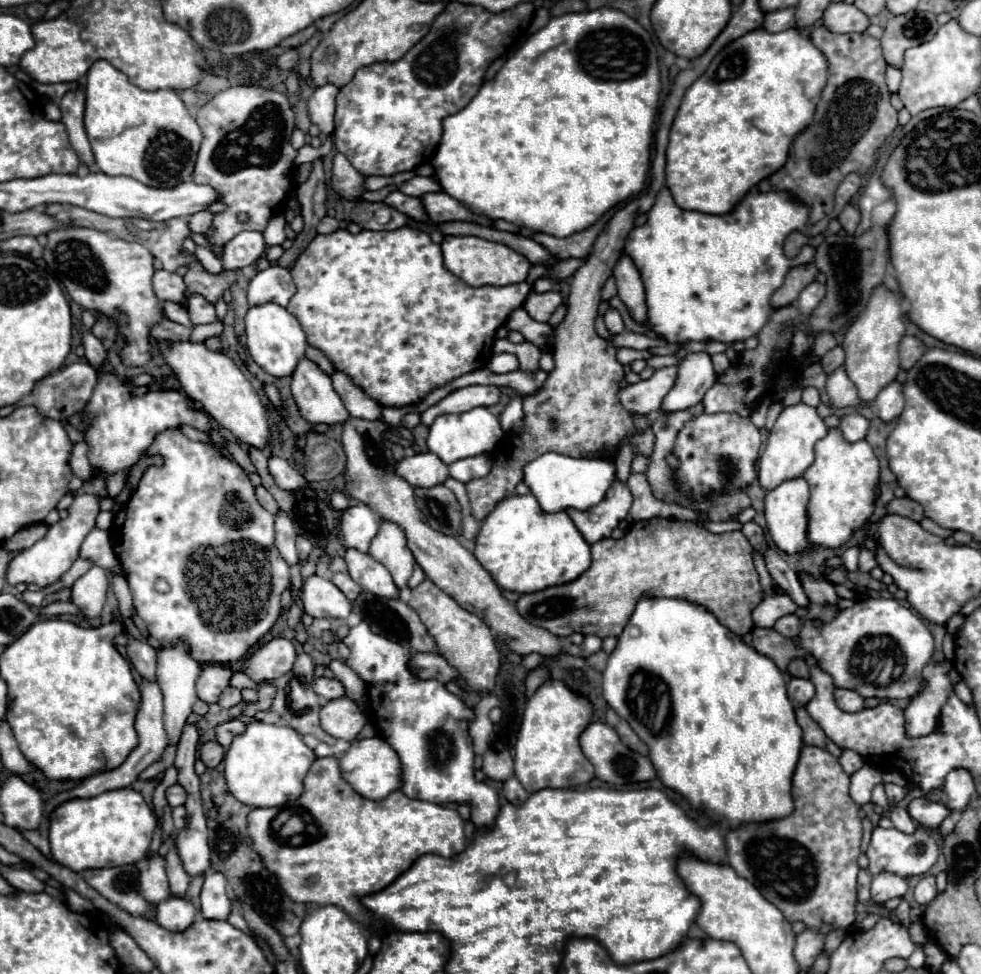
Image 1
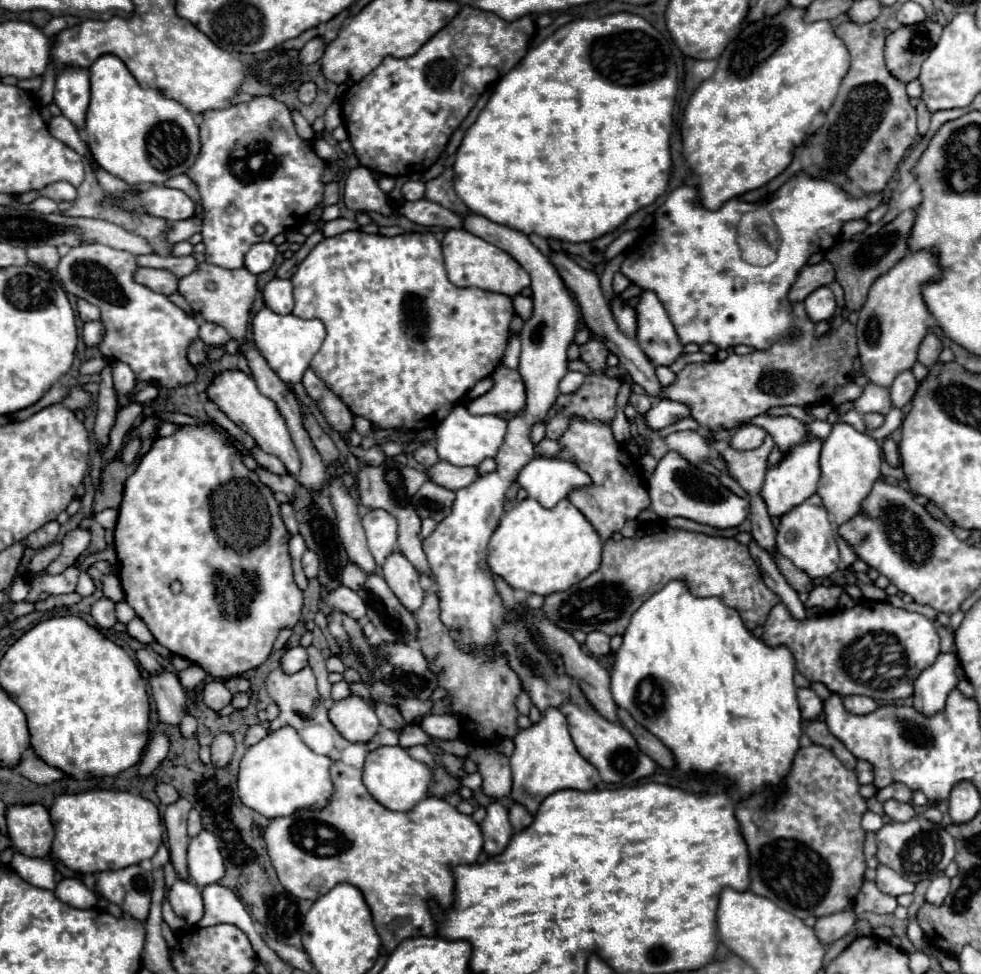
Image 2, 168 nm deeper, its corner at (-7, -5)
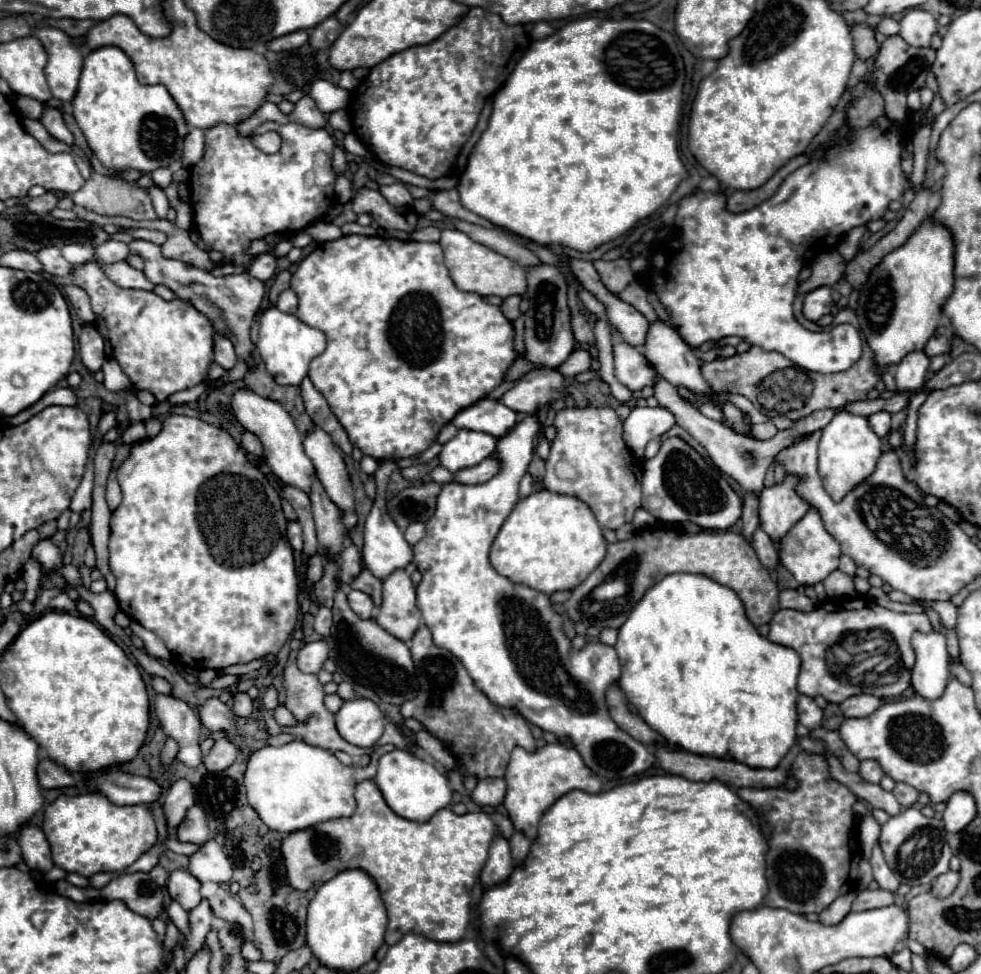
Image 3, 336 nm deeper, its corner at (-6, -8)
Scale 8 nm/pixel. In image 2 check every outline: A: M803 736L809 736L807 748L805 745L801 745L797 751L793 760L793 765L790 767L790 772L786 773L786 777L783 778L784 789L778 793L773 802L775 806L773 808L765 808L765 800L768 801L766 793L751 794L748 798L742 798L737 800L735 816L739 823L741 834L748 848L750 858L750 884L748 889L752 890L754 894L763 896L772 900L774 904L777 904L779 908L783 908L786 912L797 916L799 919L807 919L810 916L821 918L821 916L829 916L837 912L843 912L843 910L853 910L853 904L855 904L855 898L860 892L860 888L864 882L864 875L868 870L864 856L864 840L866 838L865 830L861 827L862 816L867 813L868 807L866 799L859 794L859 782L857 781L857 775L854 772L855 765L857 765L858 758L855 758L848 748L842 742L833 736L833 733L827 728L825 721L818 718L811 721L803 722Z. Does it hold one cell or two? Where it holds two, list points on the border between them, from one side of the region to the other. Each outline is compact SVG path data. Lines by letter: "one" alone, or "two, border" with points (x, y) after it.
A: two, border (809, 743), (817, 743), (826, 747), (846, 767), (853, 770)

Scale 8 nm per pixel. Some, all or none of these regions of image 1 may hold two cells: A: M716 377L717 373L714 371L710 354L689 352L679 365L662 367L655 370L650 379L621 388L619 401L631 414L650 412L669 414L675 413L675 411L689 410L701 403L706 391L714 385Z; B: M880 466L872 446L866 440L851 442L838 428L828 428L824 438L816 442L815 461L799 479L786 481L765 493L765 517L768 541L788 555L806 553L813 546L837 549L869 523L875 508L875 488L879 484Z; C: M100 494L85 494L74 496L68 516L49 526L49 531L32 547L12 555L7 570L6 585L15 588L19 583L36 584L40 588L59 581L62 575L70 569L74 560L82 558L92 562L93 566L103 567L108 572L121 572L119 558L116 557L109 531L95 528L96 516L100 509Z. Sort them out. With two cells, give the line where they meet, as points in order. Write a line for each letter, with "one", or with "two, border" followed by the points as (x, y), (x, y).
A: two, border (677, 365), (676, 381), (661, 401), (660, 408), (662, 411)
B: two, border (803, 477), (810, 493), (806, 507), (807, 534), (813, 545)
C: two, border (94, 527), (83, 538), (79, 546), (79, 557)

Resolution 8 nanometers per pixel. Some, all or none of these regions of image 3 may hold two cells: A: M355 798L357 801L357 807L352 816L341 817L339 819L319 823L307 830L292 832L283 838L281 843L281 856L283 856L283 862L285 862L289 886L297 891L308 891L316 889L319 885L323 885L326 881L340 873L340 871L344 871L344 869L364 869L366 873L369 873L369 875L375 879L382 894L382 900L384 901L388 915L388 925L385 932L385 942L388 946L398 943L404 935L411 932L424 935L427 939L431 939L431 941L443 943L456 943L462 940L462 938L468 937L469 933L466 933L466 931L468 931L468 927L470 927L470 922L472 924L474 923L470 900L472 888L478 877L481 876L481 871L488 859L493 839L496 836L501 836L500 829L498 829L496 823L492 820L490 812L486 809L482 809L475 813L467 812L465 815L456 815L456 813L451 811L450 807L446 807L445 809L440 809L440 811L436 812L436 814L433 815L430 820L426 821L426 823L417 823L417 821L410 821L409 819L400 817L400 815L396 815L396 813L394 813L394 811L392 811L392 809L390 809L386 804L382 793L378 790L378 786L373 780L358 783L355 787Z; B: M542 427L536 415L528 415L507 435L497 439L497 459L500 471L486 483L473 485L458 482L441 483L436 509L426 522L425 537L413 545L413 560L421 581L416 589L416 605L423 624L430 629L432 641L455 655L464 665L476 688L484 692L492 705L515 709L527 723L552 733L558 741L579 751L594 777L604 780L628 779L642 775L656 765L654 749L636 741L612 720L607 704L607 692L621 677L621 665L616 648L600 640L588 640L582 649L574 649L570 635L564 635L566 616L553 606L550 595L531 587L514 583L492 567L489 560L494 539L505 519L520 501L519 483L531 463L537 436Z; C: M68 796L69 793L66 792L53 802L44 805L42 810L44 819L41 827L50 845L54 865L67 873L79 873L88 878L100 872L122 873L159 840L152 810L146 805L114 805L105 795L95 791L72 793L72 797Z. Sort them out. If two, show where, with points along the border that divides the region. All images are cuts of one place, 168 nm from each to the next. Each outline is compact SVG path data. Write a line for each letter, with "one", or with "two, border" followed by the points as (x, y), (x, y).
A: one
B: one
C: one

